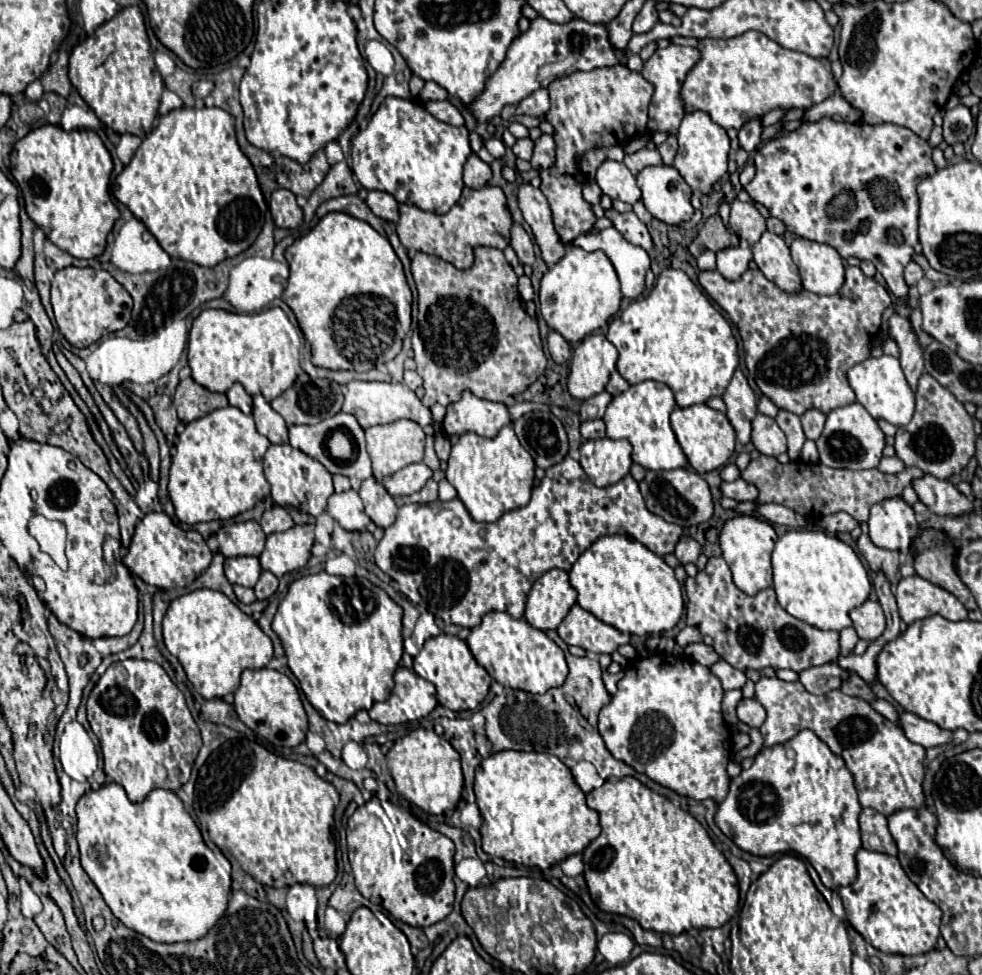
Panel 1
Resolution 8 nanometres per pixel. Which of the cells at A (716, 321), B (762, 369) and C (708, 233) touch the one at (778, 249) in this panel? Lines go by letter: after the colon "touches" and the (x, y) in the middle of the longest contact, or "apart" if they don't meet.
A: apart
B: touches (777, 285)
C: apart

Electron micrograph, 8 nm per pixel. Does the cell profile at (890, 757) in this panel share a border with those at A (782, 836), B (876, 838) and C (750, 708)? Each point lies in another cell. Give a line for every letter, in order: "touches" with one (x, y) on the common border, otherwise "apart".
A: touches (831, 751)
B: touches (876, 810)
C: touches (763, 709)

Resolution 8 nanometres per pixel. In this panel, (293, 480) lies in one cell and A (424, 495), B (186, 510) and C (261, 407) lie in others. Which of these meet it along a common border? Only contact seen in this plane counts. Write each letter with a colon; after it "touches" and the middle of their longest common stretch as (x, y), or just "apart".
A: apart
B: touches (264, 473)
C: touches (280, 443)

